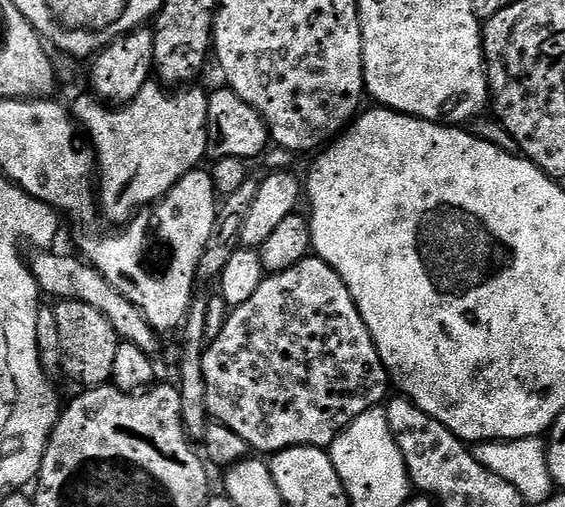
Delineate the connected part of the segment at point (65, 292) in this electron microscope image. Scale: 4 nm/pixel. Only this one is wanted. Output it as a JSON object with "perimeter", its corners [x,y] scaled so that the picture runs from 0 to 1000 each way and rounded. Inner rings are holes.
{"perimeter":[[[96,495],[67,497],[74,499],[64,501],[60,509],[55,505],[50,521],[69,572],[80,584],[83,578],[103,594],[140,594],[156,598],[156,606],[170,606],[170,613],[177,613],[177,621],[184,621],[184,629],[191,629],[191,637],[205,645],[216,673],[234,675],[257,696],[274,694],[281,667],[273,647],[258,635],[251,615],[234,598],[227,598],[227,590],[219,590],[219,582],[212,582],[212,574],[205,574],[205,566],[198,566],[198,558],[191,558],[191,550],[184,550],[184,542],[177,542],[177,535],[170,535],[165,523],[138,503],[115,507],[110,499],[88,499]]]}

